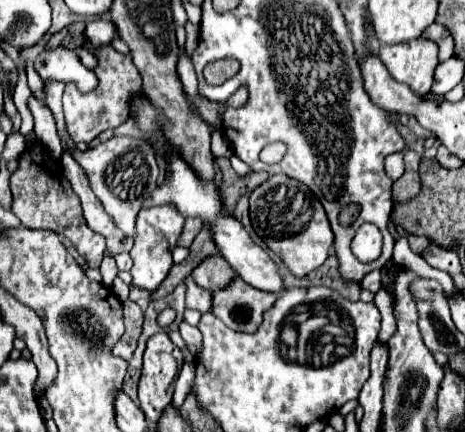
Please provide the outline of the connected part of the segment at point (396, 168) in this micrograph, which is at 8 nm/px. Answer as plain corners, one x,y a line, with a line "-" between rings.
403,150
385,158
385,170
389,178
399,178
403,174

